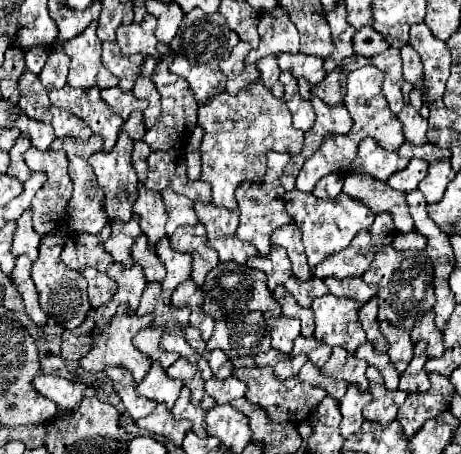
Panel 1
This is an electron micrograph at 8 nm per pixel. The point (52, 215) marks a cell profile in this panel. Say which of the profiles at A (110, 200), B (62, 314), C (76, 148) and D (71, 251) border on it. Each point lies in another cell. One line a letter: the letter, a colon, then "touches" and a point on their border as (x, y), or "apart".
A: apart
B: touches (49, 232)
C: touches (68, 176)
D: apart

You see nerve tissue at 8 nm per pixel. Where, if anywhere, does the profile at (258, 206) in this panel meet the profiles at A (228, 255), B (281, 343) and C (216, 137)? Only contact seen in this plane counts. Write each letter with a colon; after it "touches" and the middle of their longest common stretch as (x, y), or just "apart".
A: touches (248, 242)
B: apart
C: touches (262, 177)

